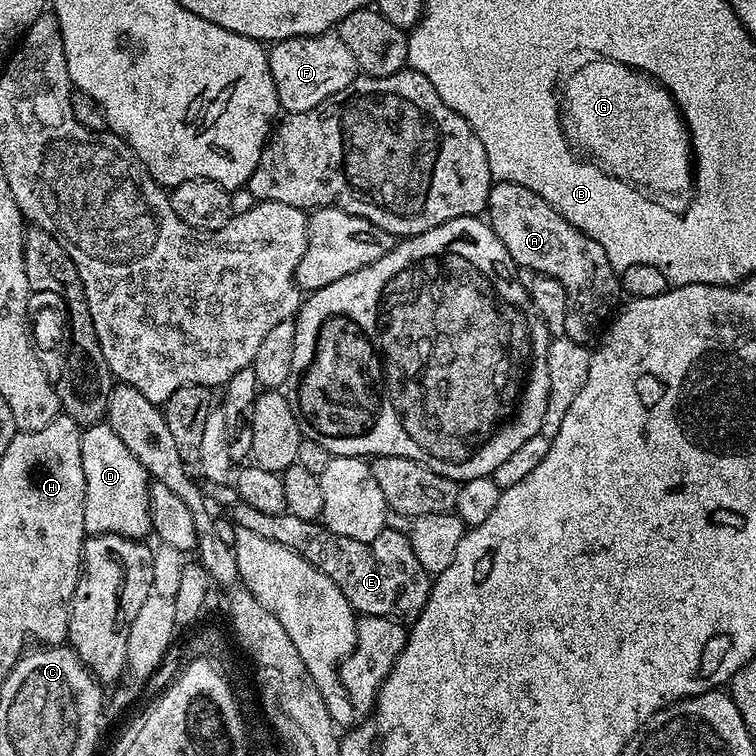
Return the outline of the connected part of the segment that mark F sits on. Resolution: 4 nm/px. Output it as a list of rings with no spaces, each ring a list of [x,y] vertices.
[[[335,31],[277,40],[268,48],[268,61],[274,90],[278,90],[278,102],[285,113],[315,110],[338,90],[346,90],[358,75],[354,54],[350,54],[346,42]]]

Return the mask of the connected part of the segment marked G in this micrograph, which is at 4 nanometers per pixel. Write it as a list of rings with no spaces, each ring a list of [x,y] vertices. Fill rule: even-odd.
[[[603,58],[589,60],[592,61],[582,65],[562,84],[562,95],[558,100],[560,127],[564,129],[568,143],[599,165],[608,175],[617,176],[619,180],[625,180],[637,189],[647,190],[649,193],[661,192],[664,196],[676,196],[684,191],[687,193],[694,184],[692,137],[684,125],[680,108],[667,88],[659,80],[652,79],[628,64],[619,64]]]

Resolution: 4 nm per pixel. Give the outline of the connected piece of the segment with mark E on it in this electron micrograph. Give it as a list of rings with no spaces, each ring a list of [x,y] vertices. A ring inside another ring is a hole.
[[[237,503],[230,508],[230,516],[239,527],[246,530],[254,530],[262,538],[270,538],[270,542],[278,542],[278,546],[286,546],[294,550],[306,562],[310,562],[319,572],[326,574],[338,590],[350,602],[353,612],[360,616],[378,615],[391,617],[399,622],[411,622],[419,617],[422,609],[428,605],[428,595],[434,587],[433,577],[418,562],[418,557],[414,555],[414,550],[410,546],[407,535],[398,530],[385,528],[374,542],[354,542],[354,538],[342,538],[342,534],[334,534],[323,523],[307,520],[306,518],[294,518],[294,514],[283,512],[282,514],[262,514],[256,512],[254,506],[246,506]]]

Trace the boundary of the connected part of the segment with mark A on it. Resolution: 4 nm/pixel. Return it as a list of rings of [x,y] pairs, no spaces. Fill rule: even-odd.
[[[493,183],[486,219],[494,234],[498,234],[502,246],[506,246],[517,269],[524,271],[525,268],[525,273],[554,278],[562,290],[566,290],[568,305],[564,335],[579,344],[595,341],[613,315],[612,303],[621,295],[618,274],[610,266],[610,258],[606,258],[606,250],[602,250],[594,238],[566,222],[554,206],[534,194],[534,190],[526,190],[526,186]]]

